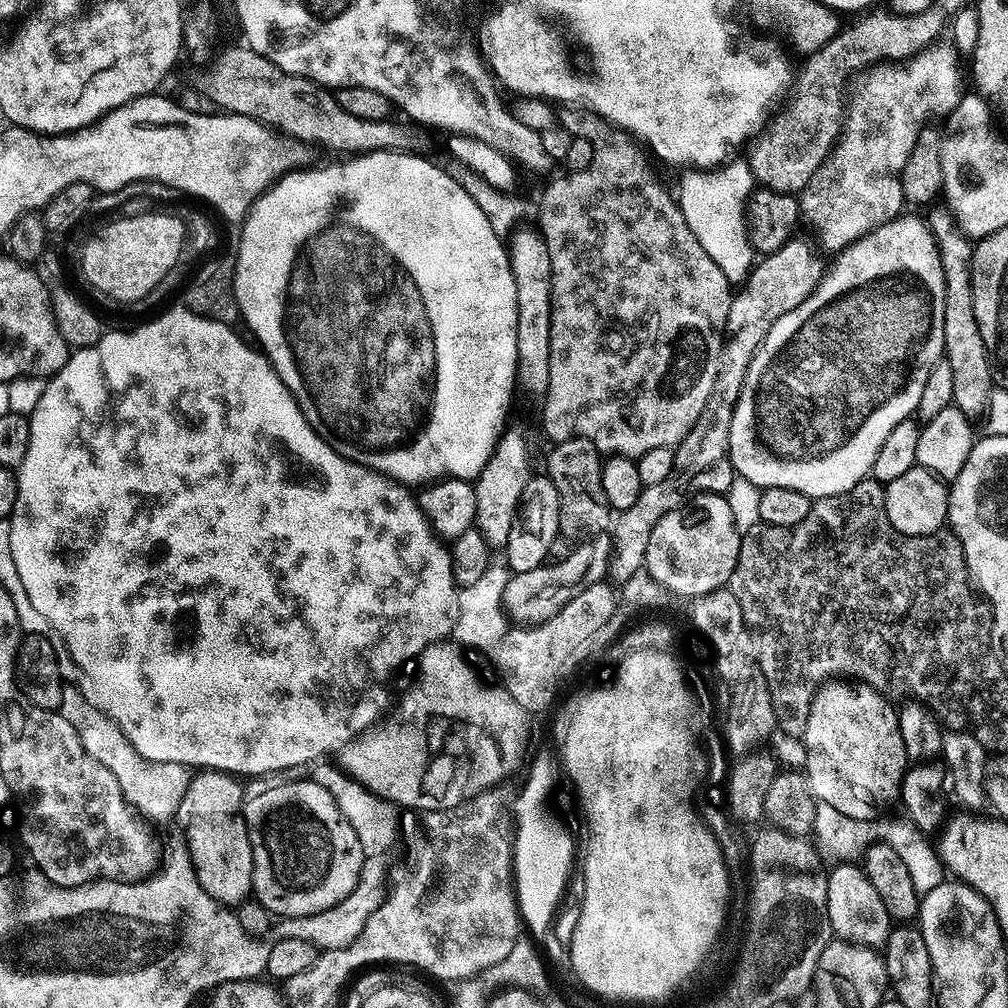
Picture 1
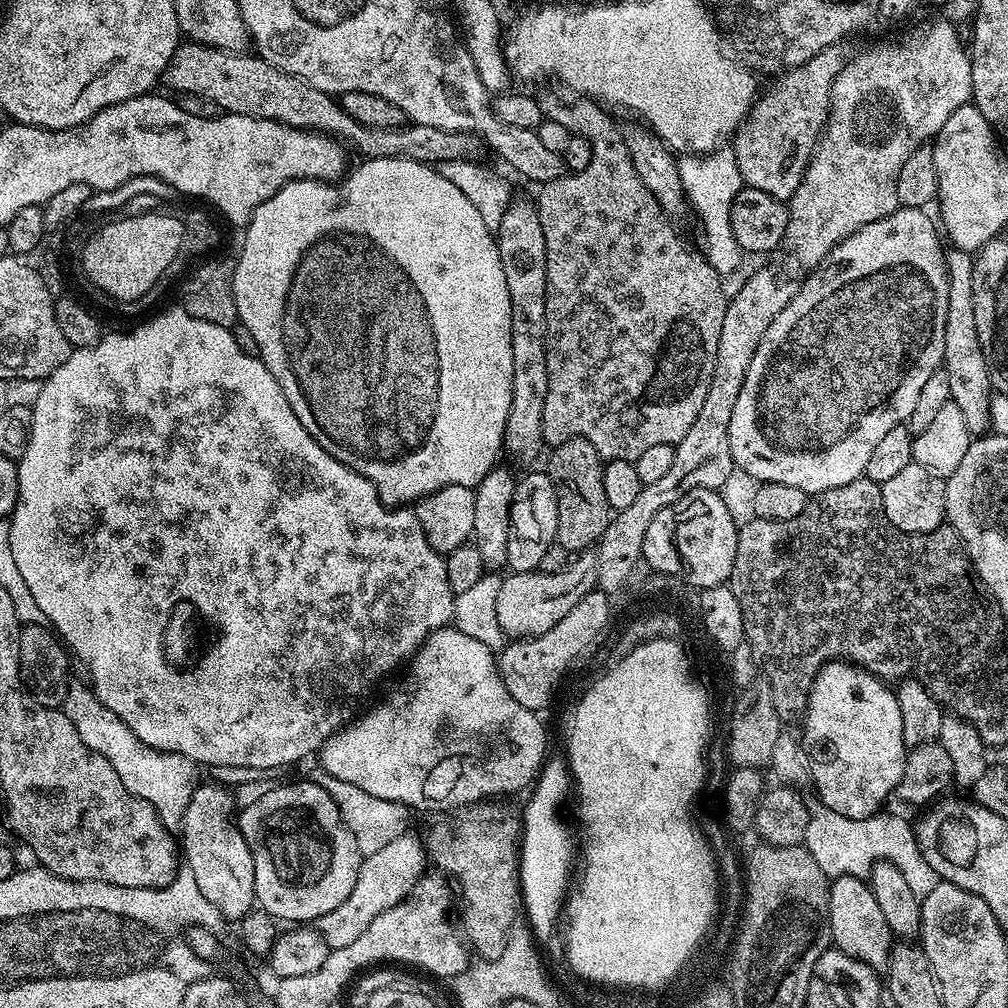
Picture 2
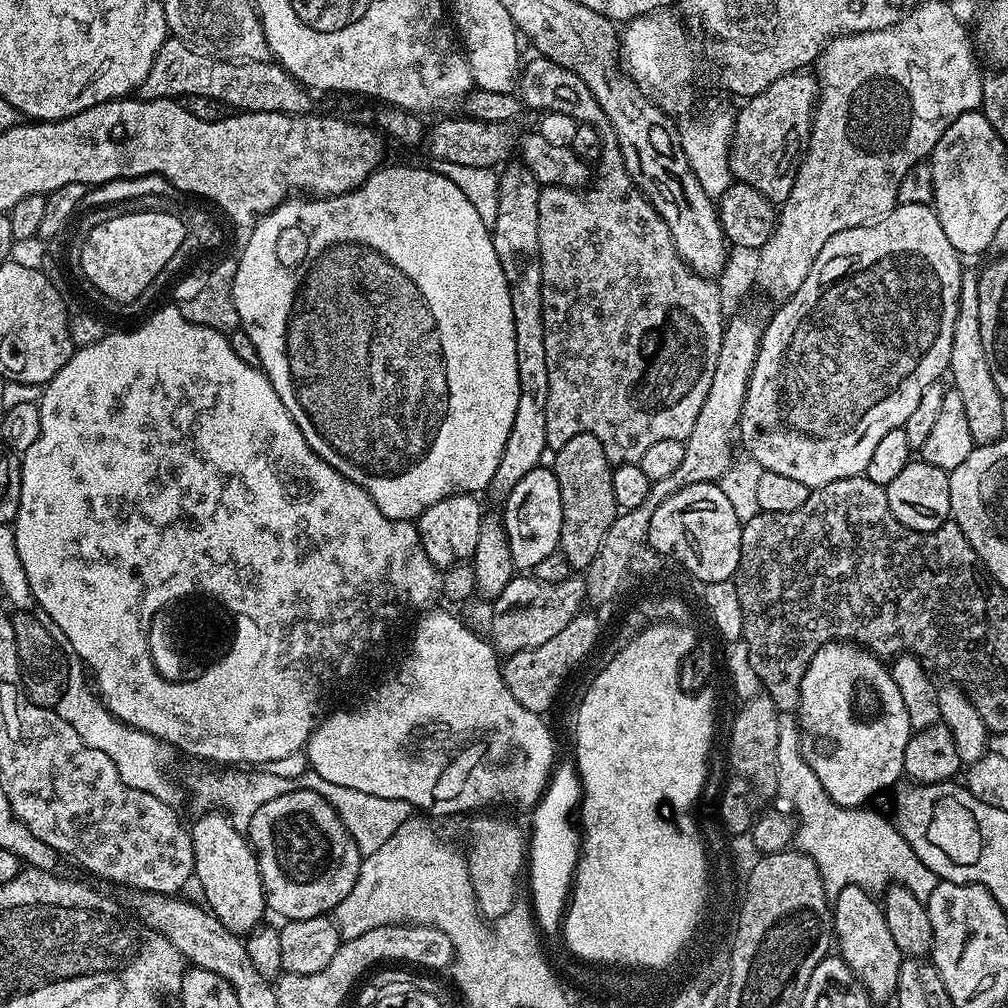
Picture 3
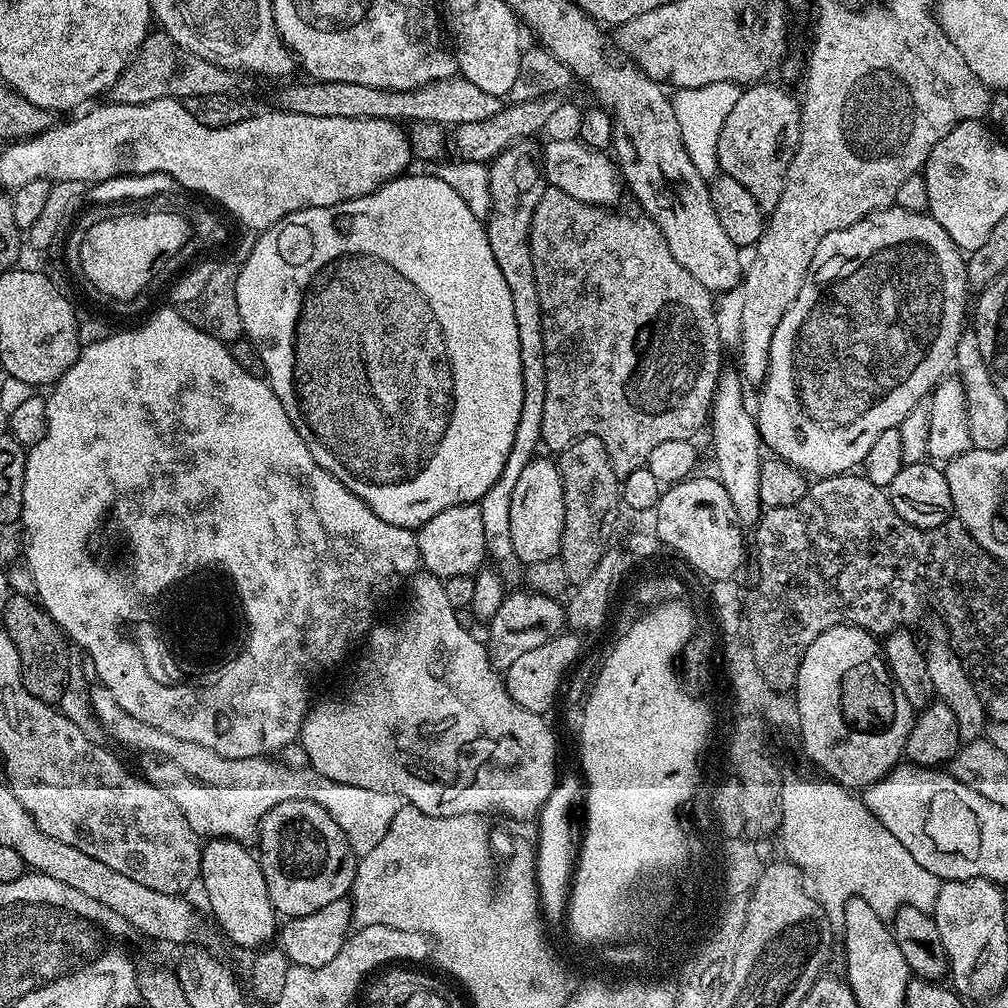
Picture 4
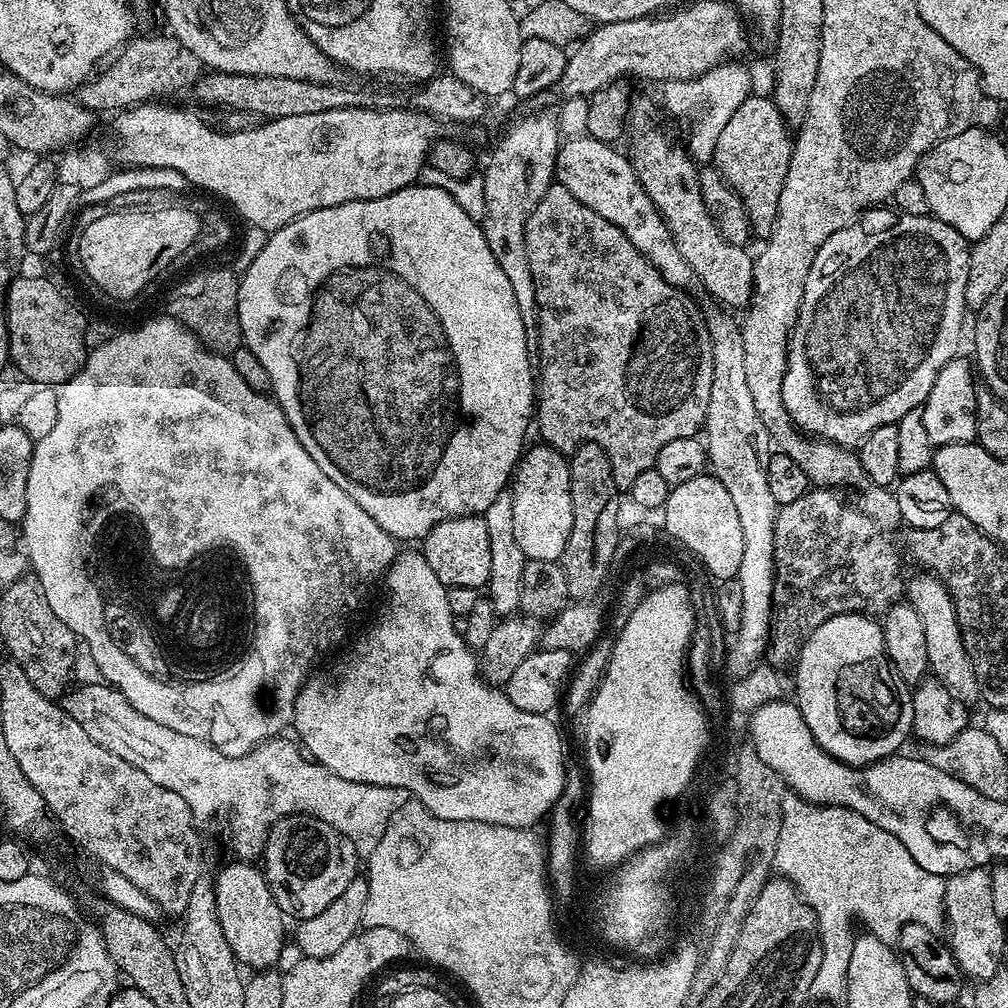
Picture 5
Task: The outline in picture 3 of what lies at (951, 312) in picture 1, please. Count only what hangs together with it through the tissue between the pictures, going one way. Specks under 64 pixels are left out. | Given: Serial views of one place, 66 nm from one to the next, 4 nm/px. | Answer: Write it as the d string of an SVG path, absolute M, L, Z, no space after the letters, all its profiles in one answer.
M965 271L960 278L958 318L954 318L954 343L950 346L947 375L952 376L951 387L962 397L973 445L993 444L1001 439L1005 435L1006 397L998 390L994 374L990 374L990 362L986 362L986 350L982 347L982 321L978 319L978 276L975 271Z

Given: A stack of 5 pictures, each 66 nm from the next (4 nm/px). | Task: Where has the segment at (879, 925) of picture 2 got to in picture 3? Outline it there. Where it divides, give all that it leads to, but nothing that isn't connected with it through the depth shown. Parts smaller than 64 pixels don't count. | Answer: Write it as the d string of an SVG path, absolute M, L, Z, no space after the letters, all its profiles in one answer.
M847 884L834 898L832 908L832 927L834 944L838 955L844 959L846 966L860 981L873 1001L891 1001L898 986L898 970L902 959L894 938L886 927L886 918L881 901L876 900L867 888Z

